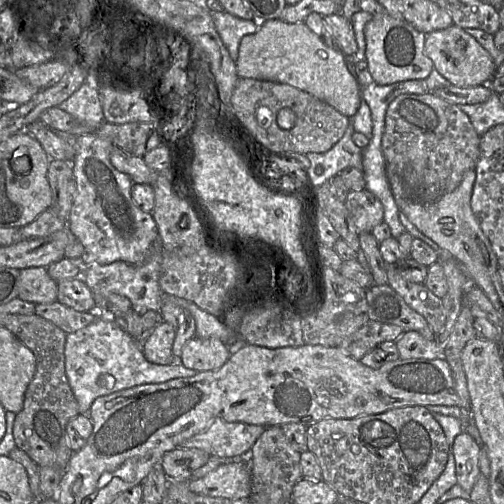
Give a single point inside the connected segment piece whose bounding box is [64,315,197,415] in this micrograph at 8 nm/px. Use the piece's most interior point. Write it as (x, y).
(100, 359)

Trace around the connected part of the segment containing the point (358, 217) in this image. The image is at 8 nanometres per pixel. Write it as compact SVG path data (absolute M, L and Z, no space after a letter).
M367 188L361 191L349 191L345 206L360 233L371 233L375 226L384 221L382 203Z

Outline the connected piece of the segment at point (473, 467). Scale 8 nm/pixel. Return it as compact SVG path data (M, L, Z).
M466 432L457 435L451 445L457 484L468 493L481 475L479 468L480 451L481 448L477 441Z

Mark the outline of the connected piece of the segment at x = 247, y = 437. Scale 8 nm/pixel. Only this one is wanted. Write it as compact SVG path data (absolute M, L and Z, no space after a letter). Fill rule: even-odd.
M216 419L206 429L184 440L179 447L201 449L220 458L244 458L266 428Z

